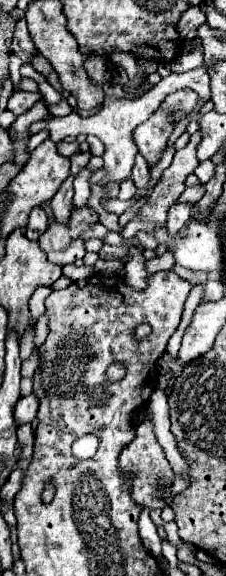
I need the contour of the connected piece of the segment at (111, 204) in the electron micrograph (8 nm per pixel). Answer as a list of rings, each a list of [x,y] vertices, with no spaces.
[[[133,198],[130,201],[121,201],[119,199],[108,200],[108,212],[114,213],[117,216],[123,214],[129,207],[132,206],[133,202],[137,200]]]

